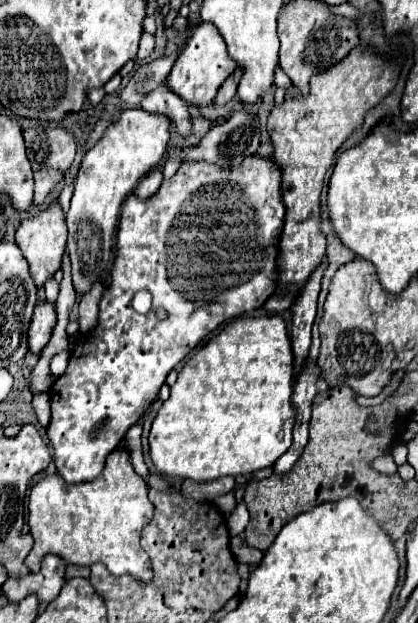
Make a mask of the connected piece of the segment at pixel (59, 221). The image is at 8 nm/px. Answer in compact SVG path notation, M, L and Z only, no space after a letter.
M52 203L46 211L32 219L24 219L16 231L16 245L22 249L26 261L30 263L30 275L38 287L42 287L58 269L66 247L66 221L58 203Z

